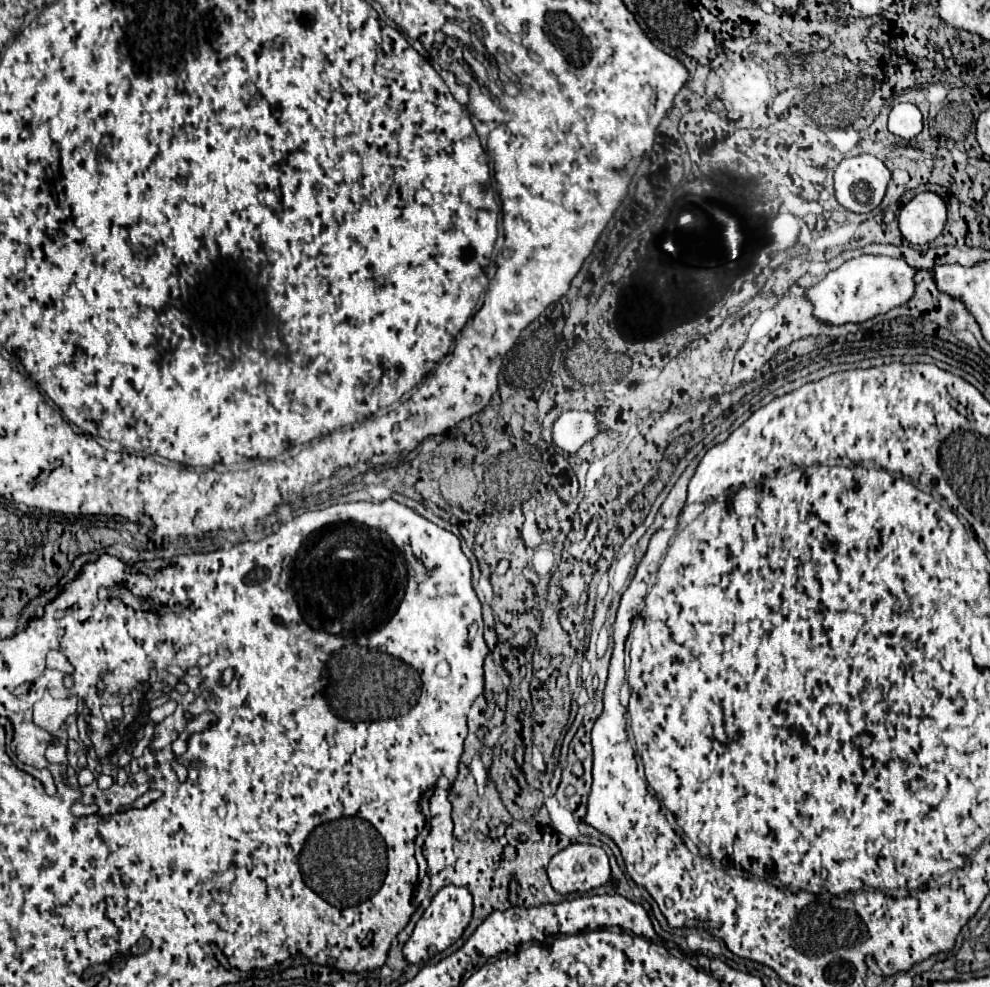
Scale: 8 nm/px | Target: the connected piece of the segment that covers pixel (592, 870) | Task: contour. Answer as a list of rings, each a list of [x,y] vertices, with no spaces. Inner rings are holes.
[[[571,844],[557,852],[547,868],[551,886],[561,894],[587,892],[611,878],[603,848],[593,844]]]

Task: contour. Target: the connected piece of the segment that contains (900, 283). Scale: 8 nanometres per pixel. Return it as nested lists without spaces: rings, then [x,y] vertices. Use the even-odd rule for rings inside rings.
[[[859,256],[853,260],[843,262],[837,270],[829,272],[819,284],[815,284],[813,288],[807,290],[807,298],[813,302],[815,306],[815,316],[819,320],[831,322],[831,324],[847,324],[847,322],[863,322],[869,320],[877,314],[887,314],[891,308],[901,306],[903,302],[907,302],[913,292],[915,292],[915,268],[907,266],[907,262],[903,262],[903,258],[889,258],[889,256]]]

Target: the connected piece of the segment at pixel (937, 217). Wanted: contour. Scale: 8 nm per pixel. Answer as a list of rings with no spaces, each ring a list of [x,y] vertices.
[[[923,192],[907,202],[899,214],[899,230],[911,244],[929,244],[945,226],[947,208],[939,194]]]

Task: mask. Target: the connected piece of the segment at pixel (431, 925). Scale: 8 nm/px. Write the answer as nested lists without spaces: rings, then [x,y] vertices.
[[[443,886],[433,896],[429,908],[421,916],[421,920],[415,924],[413,934],[405,942],[405,946],[403,946],[405,960],[409,964],[421,964],[421,962],[429,960],[429,946],[435,946],[437,952],[443,952],[445,948],[449,948],[463,934],[463,930],[467,928],[467,924],[471,920],[471,912],[473,912],[473,898],[471,898],[471,894],[469,894],[467,888]]]

